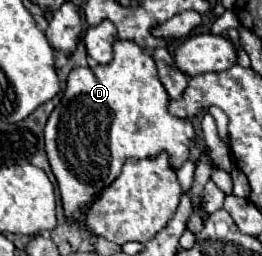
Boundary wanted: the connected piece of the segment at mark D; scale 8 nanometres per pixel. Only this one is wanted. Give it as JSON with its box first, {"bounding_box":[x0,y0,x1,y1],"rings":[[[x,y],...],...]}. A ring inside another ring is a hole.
{"bounding_box":[45,40,195,224],"rings":[[[117,40],[113,46],[113,60],[105,66],[97,68],[73,68],[67,78],[67,88],[63,92],[61,102],[51,112],[45,124],[45,148],[51,170],[57,178],[65,216],[83,224],[85,208],[93,202],[93,198],[109,186],[121,172],[121,166],[127,158],[147,158],[159,152],[169,152],[173,166],[179,168],[189,158],[191,140],[195,138],[195,128],[191,120],[177,118],[169,112],[169,94],[163,88],[157,66],[137,42],[133,40]]]}

